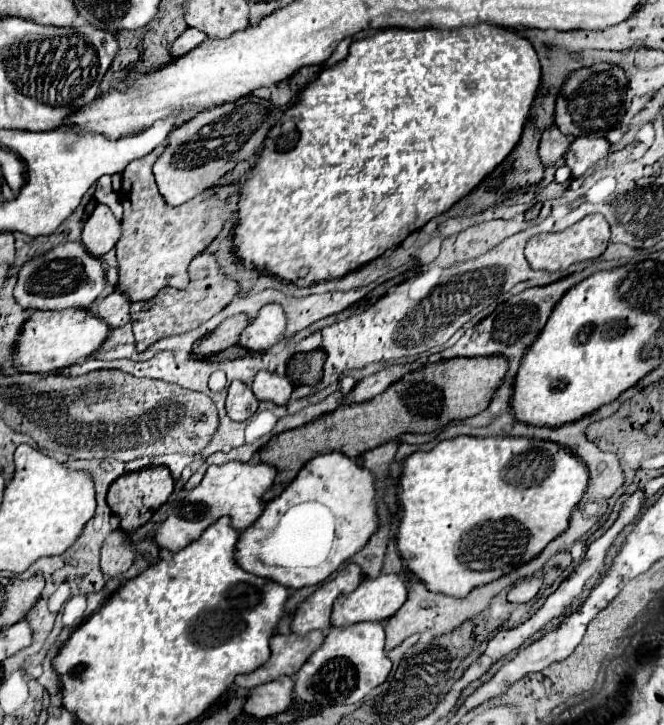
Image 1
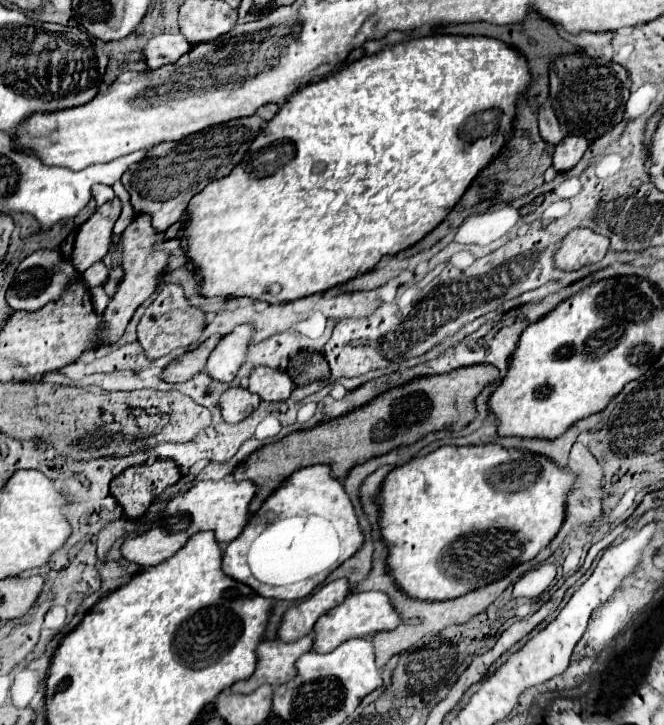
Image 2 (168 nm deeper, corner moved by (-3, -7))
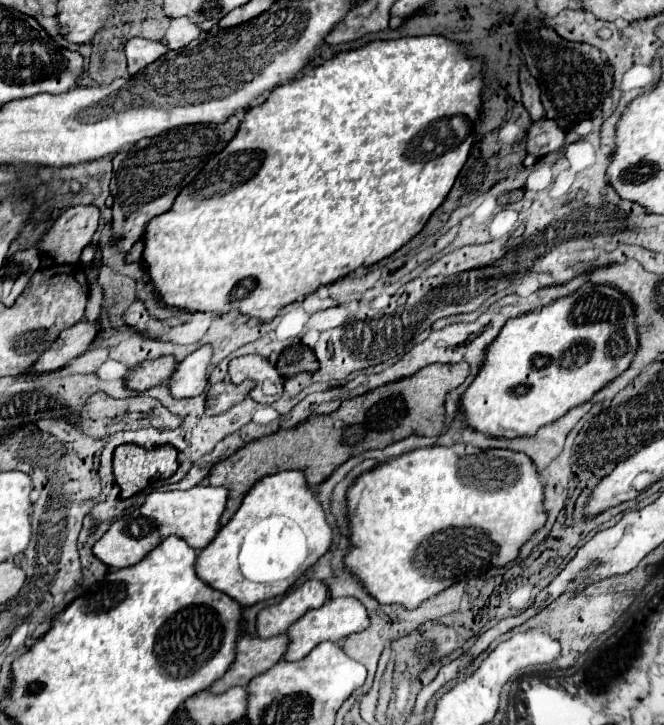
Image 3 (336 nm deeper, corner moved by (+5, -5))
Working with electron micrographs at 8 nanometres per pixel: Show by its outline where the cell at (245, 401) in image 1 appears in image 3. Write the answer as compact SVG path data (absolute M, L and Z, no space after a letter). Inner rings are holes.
M218 382L212 384L206 396L206 414L208 416L216 416L226 412L228 408L240 404L248 392L252 390L254 382L242 382L242 384L232 384L232 382Z

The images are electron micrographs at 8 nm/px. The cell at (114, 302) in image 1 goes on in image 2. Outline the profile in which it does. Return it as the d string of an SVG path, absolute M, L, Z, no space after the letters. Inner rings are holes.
M96 286L96 288L92 288L92 302L94 302L94 308L96 308L98 318L102 318L102 312L106 308L106 304L110 302L110 296L104 292L102 286Z

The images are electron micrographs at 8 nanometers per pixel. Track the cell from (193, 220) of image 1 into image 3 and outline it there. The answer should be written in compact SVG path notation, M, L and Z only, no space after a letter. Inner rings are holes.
M88 320L76 322L74 326L70 326L60 334L60 338L52 344L48 352L44 352L38 358L32 372L50 372L50 370L64 368L76 356L88 350L88 346L94 342L98 332L100 332L100 326L96 322L88 322Z

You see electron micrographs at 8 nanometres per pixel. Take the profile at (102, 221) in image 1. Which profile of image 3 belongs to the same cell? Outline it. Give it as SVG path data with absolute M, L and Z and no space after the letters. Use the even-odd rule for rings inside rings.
M98 206L68 208L46 232L40 242L40 248L60 264L78 264L82 250L92 242L98 222Z

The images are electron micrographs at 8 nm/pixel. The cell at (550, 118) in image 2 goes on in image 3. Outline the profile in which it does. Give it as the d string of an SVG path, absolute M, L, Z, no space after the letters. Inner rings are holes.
M526 66L520 68L520 88L522 88L522 102L524 102L524 108L528 110L530 118L534 122L542 120L544 118L544 106L540 102L540 86L532 78L532 74L526 70Z

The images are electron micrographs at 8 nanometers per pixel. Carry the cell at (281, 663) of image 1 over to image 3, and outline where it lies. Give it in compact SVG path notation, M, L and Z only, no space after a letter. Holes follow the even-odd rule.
M248 634L240 636L232 668L228 668L228 672L210 686L210 692L222 694L232 686L248 686L254 676L268 672L274 664L278 664L284 658L288 642L290 640L286 634L268 640Z

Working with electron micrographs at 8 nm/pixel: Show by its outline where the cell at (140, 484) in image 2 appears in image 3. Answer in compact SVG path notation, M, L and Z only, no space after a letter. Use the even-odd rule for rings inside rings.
M124 444L114 452L112 472L120 486L120 496L126 500L144 490L152 480L170 478L176 468L178 452L172 446L158 446L152 450Z

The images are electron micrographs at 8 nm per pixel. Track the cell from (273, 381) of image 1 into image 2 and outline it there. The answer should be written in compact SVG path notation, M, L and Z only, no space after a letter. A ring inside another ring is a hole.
M256 366L250 372L248 390L258 394L266 402L288 400L292 390L294 390L294 382L282 370L274 370L268 366Z

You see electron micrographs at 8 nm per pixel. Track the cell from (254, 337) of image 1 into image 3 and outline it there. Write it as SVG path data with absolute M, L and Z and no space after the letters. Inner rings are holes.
M202 346L196 352L188 354L172 374L170 392L176 398L188 398L188 396L198 396L204 394L206 388L210 386L210 360L212 360L212 346Z

